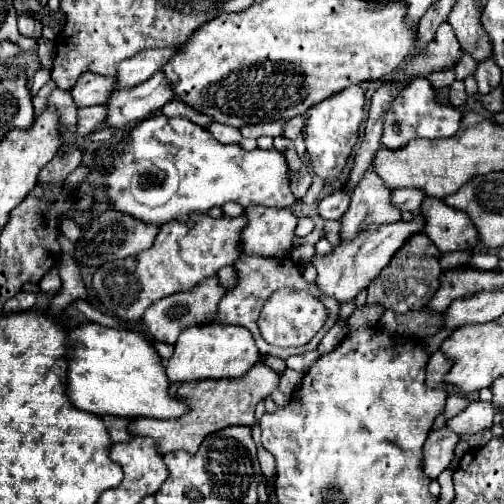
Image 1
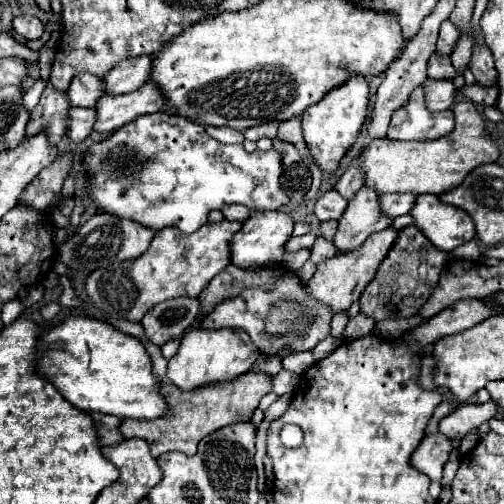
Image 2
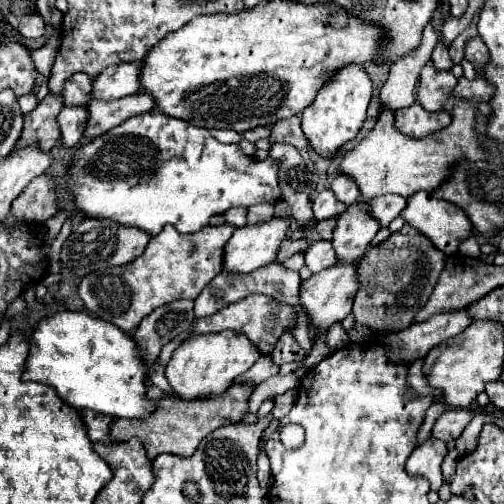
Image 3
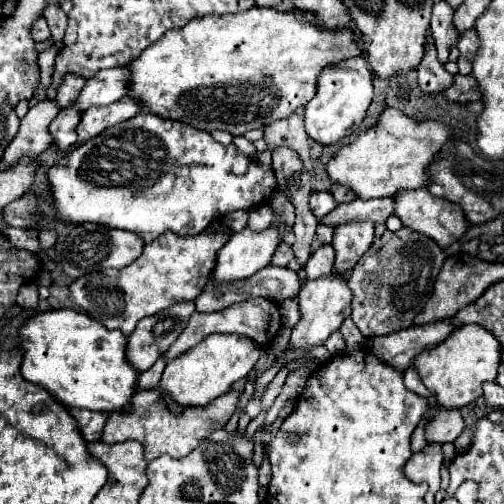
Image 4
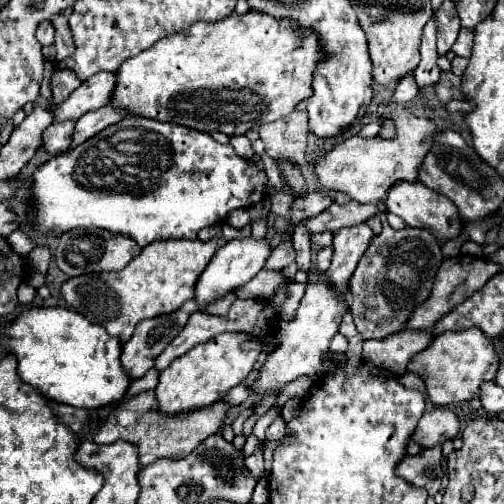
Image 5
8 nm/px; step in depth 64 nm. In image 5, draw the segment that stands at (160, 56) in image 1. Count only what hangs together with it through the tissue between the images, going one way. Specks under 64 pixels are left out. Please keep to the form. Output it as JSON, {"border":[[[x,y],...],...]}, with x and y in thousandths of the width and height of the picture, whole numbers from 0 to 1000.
{"border":[[[198,143],[183,155],[175,155],[123,206],[115,206],[103,218],[107,242],[131,242],[131,238],[151,242],[171,222],[194,218],[198,210],[214,206],[226,167],[230,167],[226,143]]]}

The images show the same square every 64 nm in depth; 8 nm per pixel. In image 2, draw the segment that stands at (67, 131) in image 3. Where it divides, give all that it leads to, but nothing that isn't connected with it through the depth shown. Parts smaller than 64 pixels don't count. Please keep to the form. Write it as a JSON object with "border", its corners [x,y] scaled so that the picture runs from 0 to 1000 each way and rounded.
{"border":[[[139,214],[131,270],[143,282],[163,282],[171,270],[179,270],[187,238],[190,238],[190,226],[183,222],[183,214]]]}

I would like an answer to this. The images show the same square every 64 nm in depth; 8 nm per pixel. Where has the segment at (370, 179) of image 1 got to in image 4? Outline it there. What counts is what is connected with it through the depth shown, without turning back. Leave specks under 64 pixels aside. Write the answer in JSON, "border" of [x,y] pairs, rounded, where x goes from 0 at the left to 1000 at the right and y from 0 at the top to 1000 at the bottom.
{"border":[[[698,440],[667,448],[659,476],[659,488],[667,496],[663,540],[687,548],[706,528],[706,516],[714,516],[714,508],[734,492],[738,476],[742,476],[738,440]]]}

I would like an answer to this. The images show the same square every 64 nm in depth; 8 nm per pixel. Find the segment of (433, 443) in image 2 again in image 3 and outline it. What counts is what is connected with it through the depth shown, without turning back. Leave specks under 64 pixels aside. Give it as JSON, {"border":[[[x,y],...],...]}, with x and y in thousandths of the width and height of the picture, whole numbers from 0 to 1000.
{"border":[[[845,873],[837,885],[829,885],[810,917],[806,917],[806,937],[813,944],[837,944],[853,956],[857,972],[873,972],[877,964],[877,937],[873,937],[873,921],[885,905],[885,881],[873,873]]]}

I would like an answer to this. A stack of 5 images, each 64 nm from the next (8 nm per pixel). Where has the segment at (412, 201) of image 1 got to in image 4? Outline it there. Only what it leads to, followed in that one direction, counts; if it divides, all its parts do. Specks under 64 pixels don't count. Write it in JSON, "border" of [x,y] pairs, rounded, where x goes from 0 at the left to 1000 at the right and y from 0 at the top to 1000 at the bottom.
{"border":[[[746,393],[746,397],[698,397],[690,405],[671,405],[651,429],[639,429],[635,440],[651,448],[690,444],[690,440],[766,440],[778,425],[778,393]]]}

